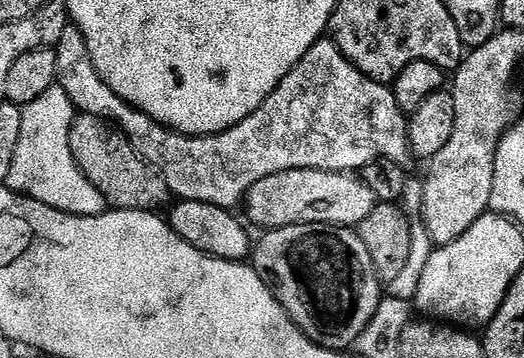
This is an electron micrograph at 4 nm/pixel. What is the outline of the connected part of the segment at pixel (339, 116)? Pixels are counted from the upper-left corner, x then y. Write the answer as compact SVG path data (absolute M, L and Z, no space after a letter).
M322 39L317 41L311 47L311 51L307 51L307 55L303 55L303 59L298 63L288 75L283 79L283 83L279 83L279 87L275 87L275 91L271 91L271 95L267 95L267 99L252 115L251 126L253 125L253 138L249 141L249 150L241 149L245 145L245 137L241 131L237 129L225 129L222 133L212 133L211 136L190 137L184 133L174 133L163 126L159 131L159 141L136 141L129 142L130 148L137 152L136 154L145 161L163 177L169 187L169 192L174 198L183 201L198 201L199 203L211 203L215 207L223 207L230 211L236 210L238 206L244 202L245 196L248 195L249 189L259 183L259 179L267 179L267 175L279 175L279 171L295 171L296 169L318 169L319 171L331 171L332 173L344 173L346 171L360 171L365 165L372 163L381 158L389 158L394 163L408 166L411 161L409 151L409 126L407 124L407 115L399 107L399 103L395 99L392 88L388 84L380 81L373 81L366 73L360 73L354 65L339 51L336 41L332 39Z

